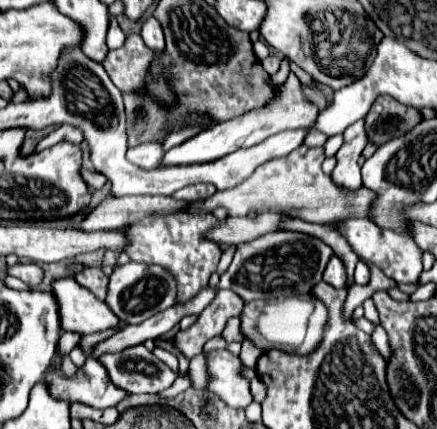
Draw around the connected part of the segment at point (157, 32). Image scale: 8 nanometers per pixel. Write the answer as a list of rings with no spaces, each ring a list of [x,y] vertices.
[[[149,17],[149,19],[143,23],[141,37],[143,37],[145,45],[151,47],[151,49],[165,49],[163,29],[161,29],[161,23],[159,23],[155,17]]]

